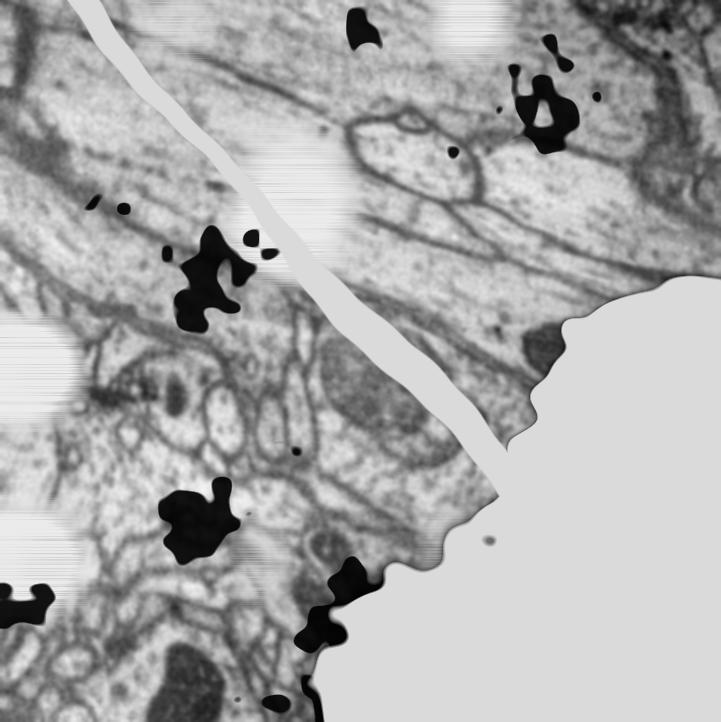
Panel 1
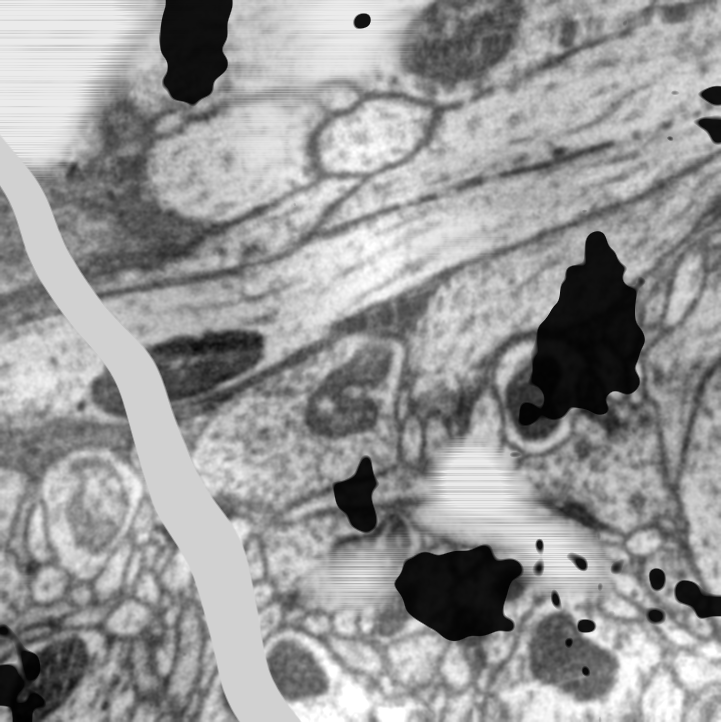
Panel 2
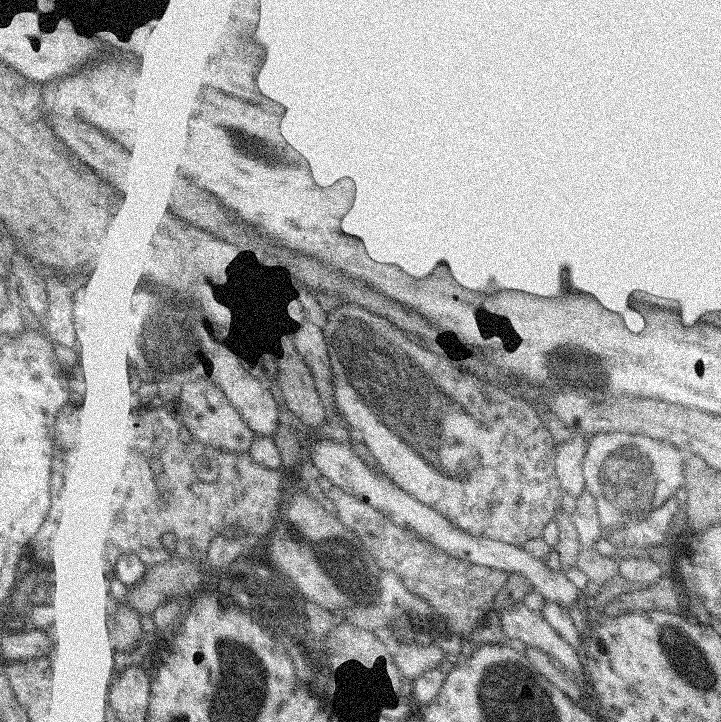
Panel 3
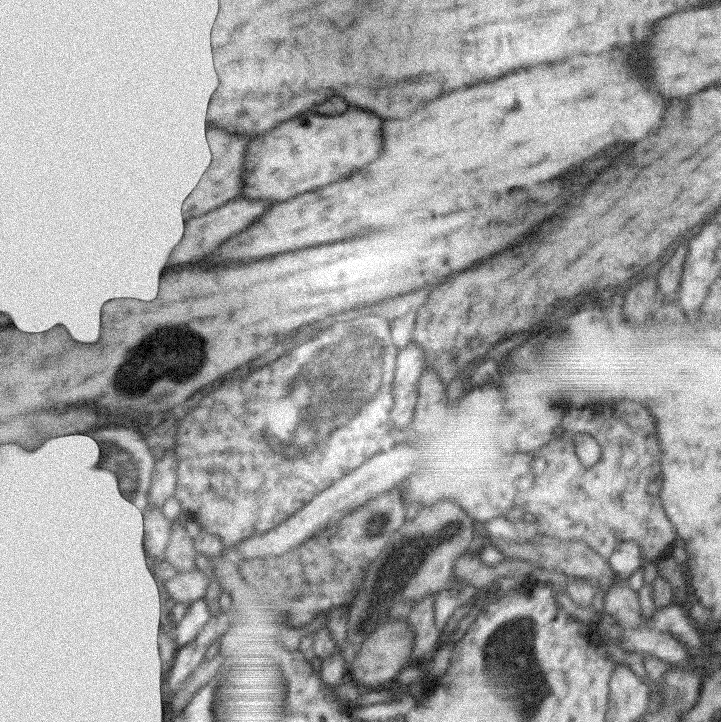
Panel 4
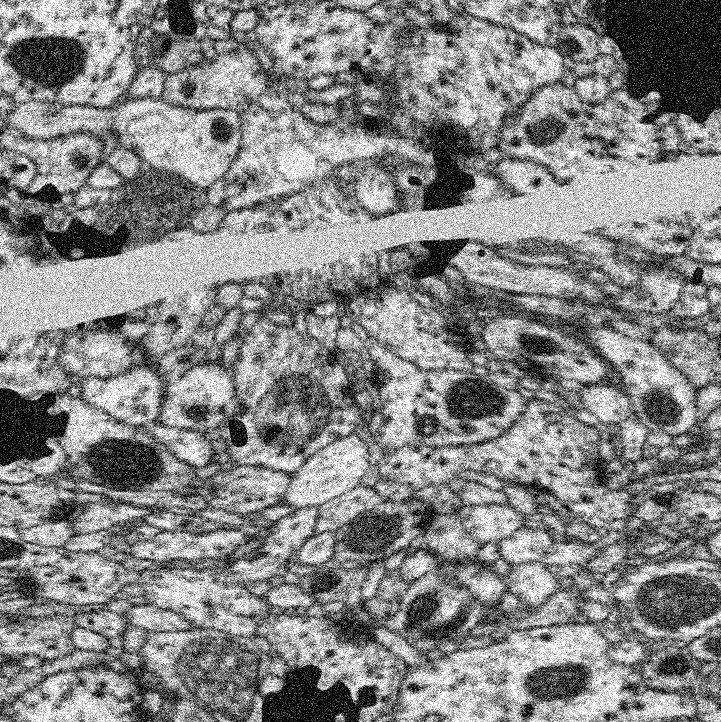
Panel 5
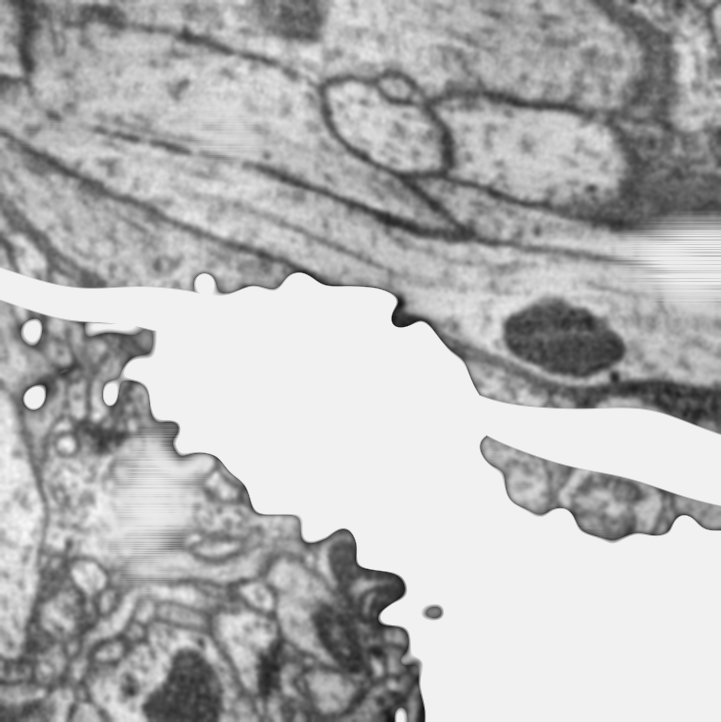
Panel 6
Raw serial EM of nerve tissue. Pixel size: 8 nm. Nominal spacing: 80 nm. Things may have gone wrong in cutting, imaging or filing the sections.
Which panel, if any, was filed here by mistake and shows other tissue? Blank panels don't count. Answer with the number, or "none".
5

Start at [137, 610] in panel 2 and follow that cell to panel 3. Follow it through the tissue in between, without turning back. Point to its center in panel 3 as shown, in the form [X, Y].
[345, 469]

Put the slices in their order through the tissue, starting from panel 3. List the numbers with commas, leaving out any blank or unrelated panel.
3, 4, 1, 6, 2

